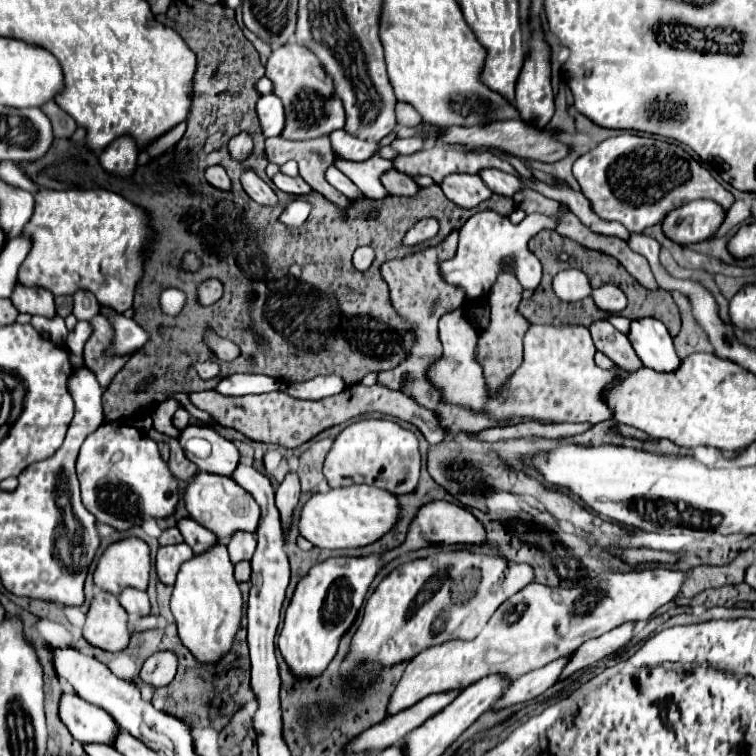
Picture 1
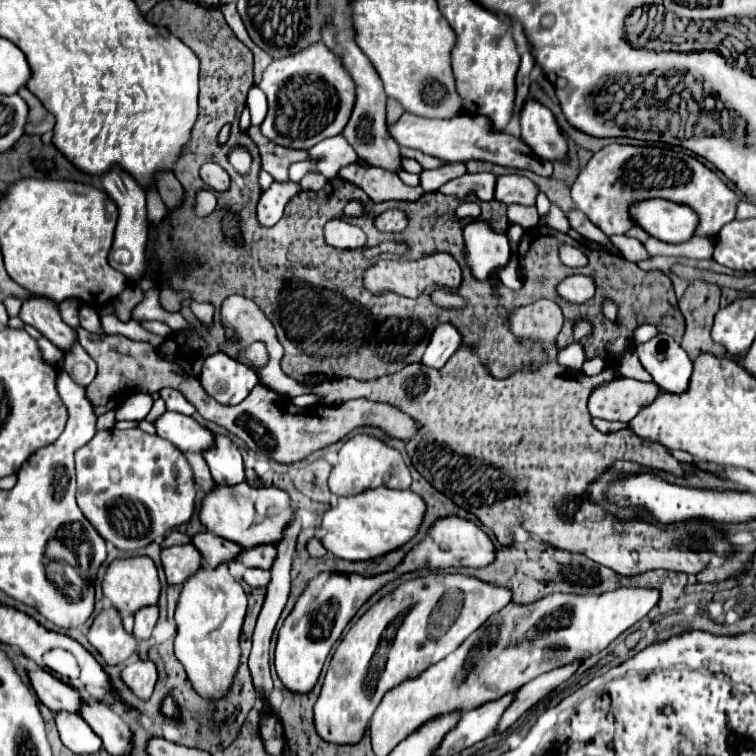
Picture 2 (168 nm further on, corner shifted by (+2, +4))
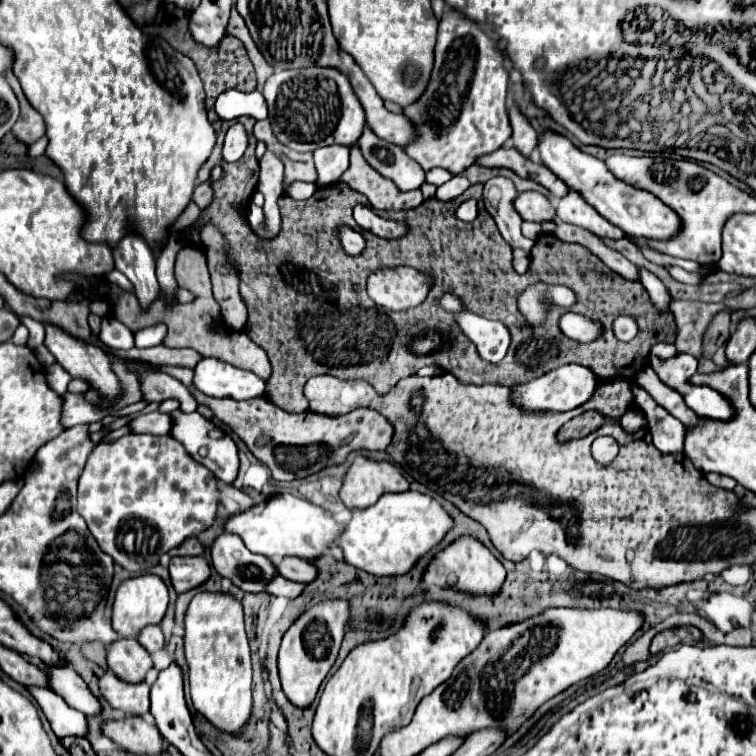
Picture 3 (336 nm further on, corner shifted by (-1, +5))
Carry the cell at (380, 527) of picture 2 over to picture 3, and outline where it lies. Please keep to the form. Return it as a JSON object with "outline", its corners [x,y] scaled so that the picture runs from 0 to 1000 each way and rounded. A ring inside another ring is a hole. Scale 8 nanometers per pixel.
{"outline":[[[537,648],[505,653],[495,669],[466,675],[466,685],[455,696],[447,722],[455,730],[455,741],[476,754],[497,762],[537,759],[558,733],[585,714],[595,698],[598,685],[571,656]]]}

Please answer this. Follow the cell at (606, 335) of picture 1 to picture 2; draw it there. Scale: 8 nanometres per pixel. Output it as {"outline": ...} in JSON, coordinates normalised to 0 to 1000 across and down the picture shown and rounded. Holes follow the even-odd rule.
{"outline":[[[832,464],[832,470],[824,470],[819,475],[819,483],[813,483],[811,488],[824,499],[837,499],[837,501],[845,501],[845,504],[861,504],[861,496],[848,485],[840,464]]]}

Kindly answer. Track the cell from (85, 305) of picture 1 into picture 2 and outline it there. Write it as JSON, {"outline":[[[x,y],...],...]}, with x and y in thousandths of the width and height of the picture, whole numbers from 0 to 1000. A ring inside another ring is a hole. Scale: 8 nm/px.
{"outline":[[[107,406],[104,414],[107,414],[107,433],[110,435],[115,435],[120,440],[128,440],[128,443],[139,443],[136,433],[134,433],[131,414],[123,406]]]}

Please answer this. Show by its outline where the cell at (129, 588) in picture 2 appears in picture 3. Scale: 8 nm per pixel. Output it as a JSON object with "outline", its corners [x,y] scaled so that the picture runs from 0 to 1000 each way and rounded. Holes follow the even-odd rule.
{"outline":[[[188,759],[177,765],[167,765],[159,770],[153,788],[151,788],[151,807],[148,807],[148,831],[161,841],[183,841],[183,836],[196,825],[212,825],[222,802],[222,778],[217,767],[206,759]]]}

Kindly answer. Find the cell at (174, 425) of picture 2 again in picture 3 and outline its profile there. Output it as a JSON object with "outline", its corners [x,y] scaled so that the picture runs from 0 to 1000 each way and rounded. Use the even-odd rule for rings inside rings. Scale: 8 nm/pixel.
{"outline":[[[196,545],[196,548],[175,553],[172,566],[180,574],[188,571],[188,574],[217,577],[217,574],[228,571],[228,550],[225,548],[214,548],[214,545]]]}

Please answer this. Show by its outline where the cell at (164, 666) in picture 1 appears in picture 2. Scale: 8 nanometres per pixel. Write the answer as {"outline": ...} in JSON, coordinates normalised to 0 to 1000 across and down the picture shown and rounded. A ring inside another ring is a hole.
{"outline":[[[176,874],[160,885],[160,898],[184,925],[194,927],[208,901],[208,885],[200,874]]]}

